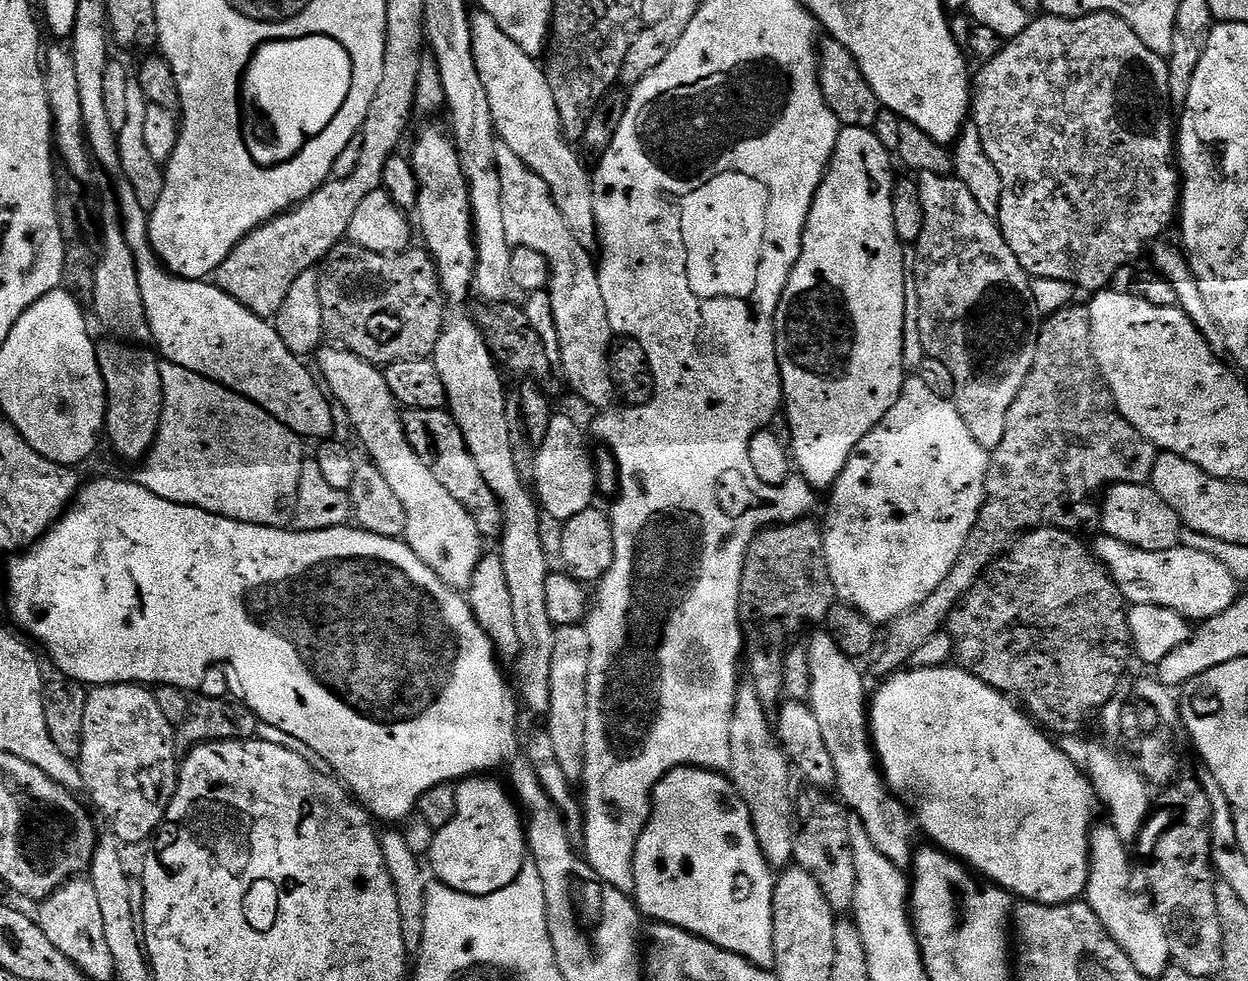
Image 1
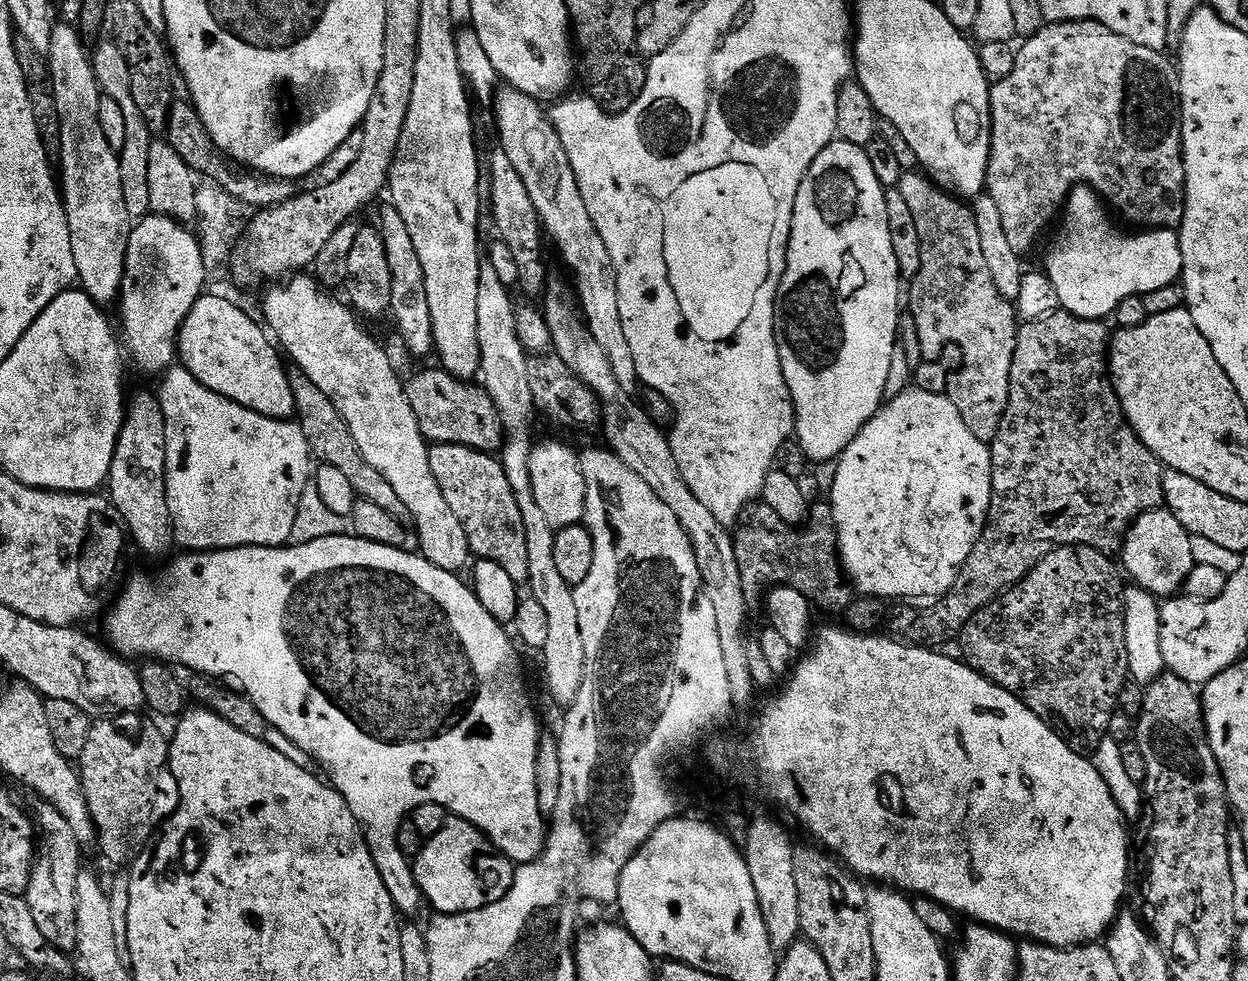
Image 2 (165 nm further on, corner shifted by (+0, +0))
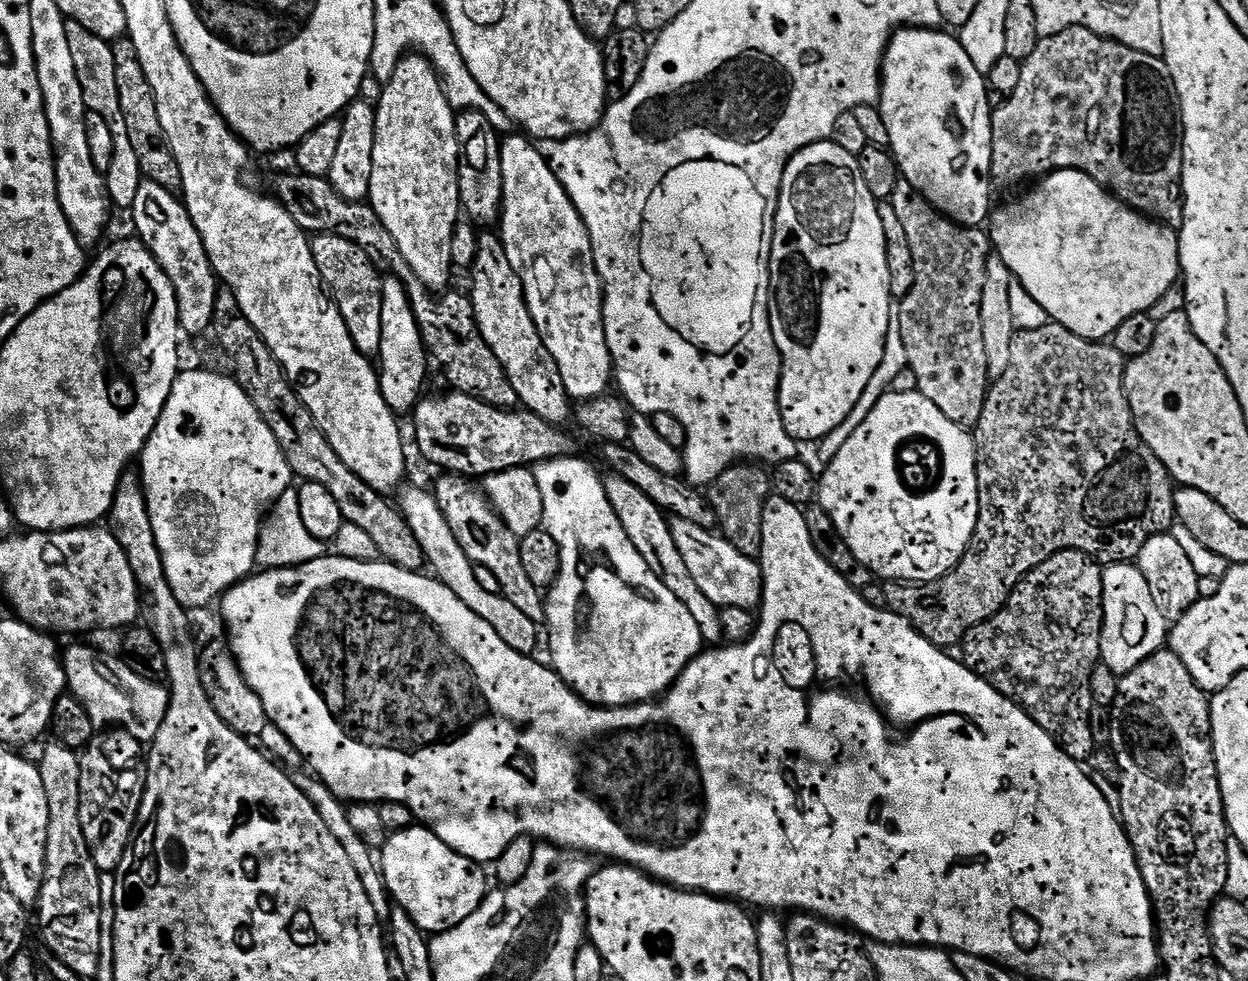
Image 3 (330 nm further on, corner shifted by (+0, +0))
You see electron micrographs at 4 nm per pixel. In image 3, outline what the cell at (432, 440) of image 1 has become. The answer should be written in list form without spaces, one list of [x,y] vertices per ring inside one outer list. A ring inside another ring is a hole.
[[[459,474],[441,477],[434,487],[434,495],[442,514],[446,514],[446,522],[450,522],[450,530],[454,530],[454,538],[458,538],[458,546],[462,546],[476,567],[485,567],[498,578],[501,596],[514,602],[514,606],[518,606],[518,610],[522,610],[522,614],[535,624],[543,625],[546,600],[542,589],[530,582],[530,574],[526,574],[526,566],[522,564],[521,537],[509,530],[504,519],[492,507],[488,493],[475,479]]]

